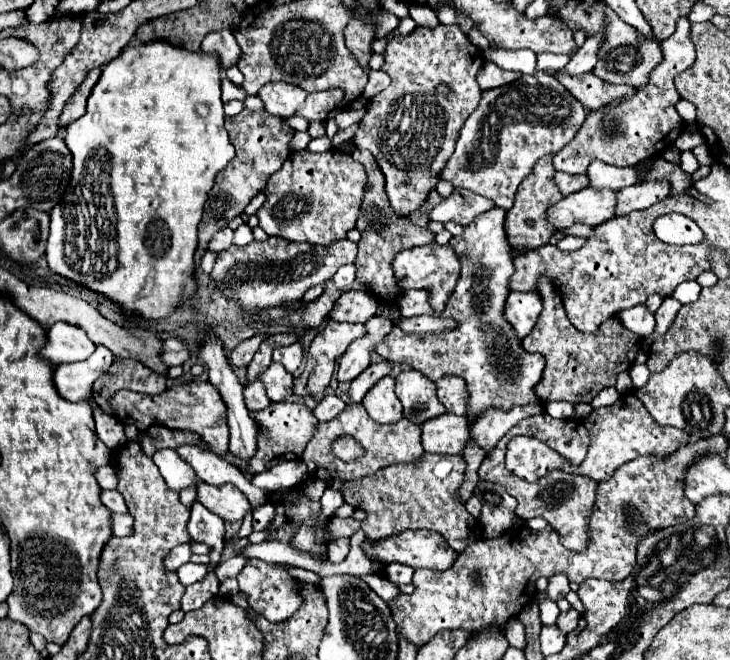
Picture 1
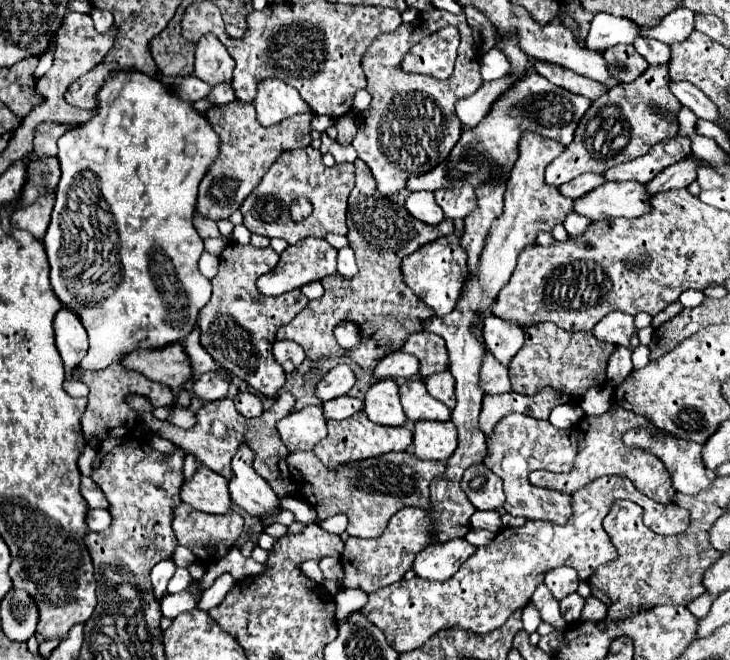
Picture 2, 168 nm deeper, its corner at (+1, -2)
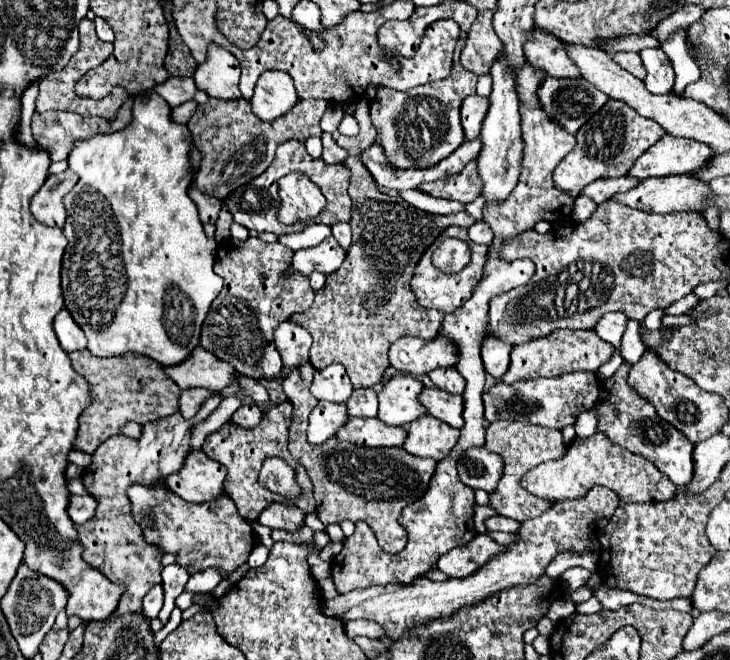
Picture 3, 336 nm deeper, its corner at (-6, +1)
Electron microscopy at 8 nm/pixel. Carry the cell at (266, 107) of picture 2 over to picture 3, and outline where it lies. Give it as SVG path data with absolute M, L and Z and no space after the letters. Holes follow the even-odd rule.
M268 70L258 78L258 84L252 94L252 112L264 120L272 122L278 116L286 114L298 96L292 84L292 78L280 70Z

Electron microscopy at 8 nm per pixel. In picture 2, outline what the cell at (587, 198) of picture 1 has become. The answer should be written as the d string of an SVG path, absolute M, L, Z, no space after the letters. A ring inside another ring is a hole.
M623 181L603 183L589 195L573 201L573 211L591 221L615 217L641 217L651 209L645 185Z

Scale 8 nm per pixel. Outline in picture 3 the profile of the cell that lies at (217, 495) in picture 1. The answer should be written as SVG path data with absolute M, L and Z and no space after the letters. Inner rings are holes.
M190 450L184 466L164 478L168 490L186 502L208 502L222 496L226 468L204 456L202 450Z

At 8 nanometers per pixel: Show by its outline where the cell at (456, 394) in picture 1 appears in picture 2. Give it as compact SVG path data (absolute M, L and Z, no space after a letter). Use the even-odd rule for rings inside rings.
M441 371L441 373L427 377L425 385L427 385L427 391L431 397L439 399L449 409L455 407L455 379L449 371Z

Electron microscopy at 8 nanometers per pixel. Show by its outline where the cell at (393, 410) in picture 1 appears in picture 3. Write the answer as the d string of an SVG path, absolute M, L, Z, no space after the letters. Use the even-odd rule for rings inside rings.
M398 372L378 392L378 418L390 426L408 426L424 416L426 408L418 400L422 390L424 384L418 378Z

